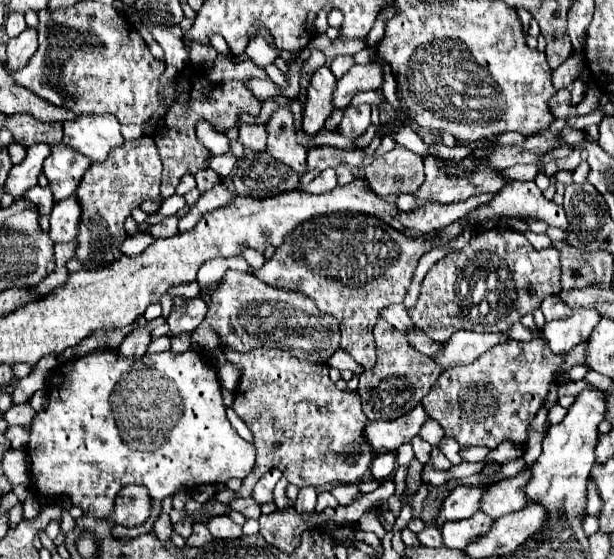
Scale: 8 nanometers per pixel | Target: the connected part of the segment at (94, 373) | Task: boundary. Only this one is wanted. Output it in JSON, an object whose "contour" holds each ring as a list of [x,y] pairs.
{"contour":[[[94,350],[82,358],[60,364],[48,380],[50,404],[46,410],[36,412],[30,424],[30,442],[26,448],[28,458],[34,458],[34,470],[30,470],[34,492],[42,498],[66,496],[74,506],[80,506],[84,514],[102,520],[112,516],[114,498],[122,486],[142,484],[152,496],[150,518],[138,528],[112,526],[114,536],[140,536],[152,532],[166,496],[182,488],[228,482],[234,476],[246,478],[250,466],[254,466],[254,446],[240,438],[228,422],[216,370],[208,364],[210,362],[194,350],[182,354],[168,350],[144,354],[142,358],[122,358],[114,350]]]}

